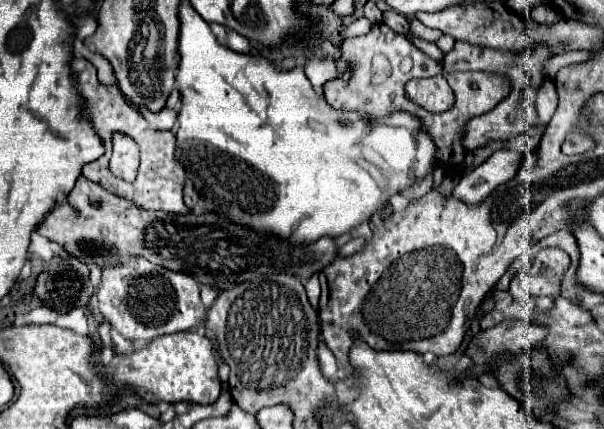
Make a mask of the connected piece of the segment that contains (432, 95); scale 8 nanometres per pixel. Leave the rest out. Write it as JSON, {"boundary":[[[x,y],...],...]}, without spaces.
{"boundary":[[[444,77],[412,79],[406,85],[406,97],[426,111],[432,111],[432,101],[438,101],[438,93],[448,93],[448,83]]]}

